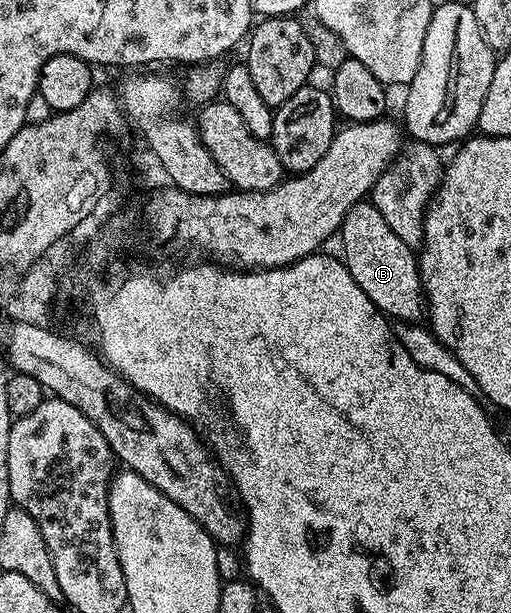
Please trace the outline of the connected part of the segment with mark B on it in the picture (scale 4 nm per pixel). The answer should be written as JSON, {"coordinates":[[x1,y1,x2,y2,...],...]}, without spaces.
{"coordinates":[[363,201,352,205,352,209,342,219,340,228,340,240,342,239,342,252,340,258,345,263,348,273,352,273,352,281,368,293,368,297,382,310,383,315,391,320,401,321,403,324,417,324,418,318,423,318,426,311,426,295,422,292,422,278,418,272,418,255,415,248,404,245,396,233,392,233,392,228,388,226,388,221,380,217,380,209,374,207,373,202]]}

